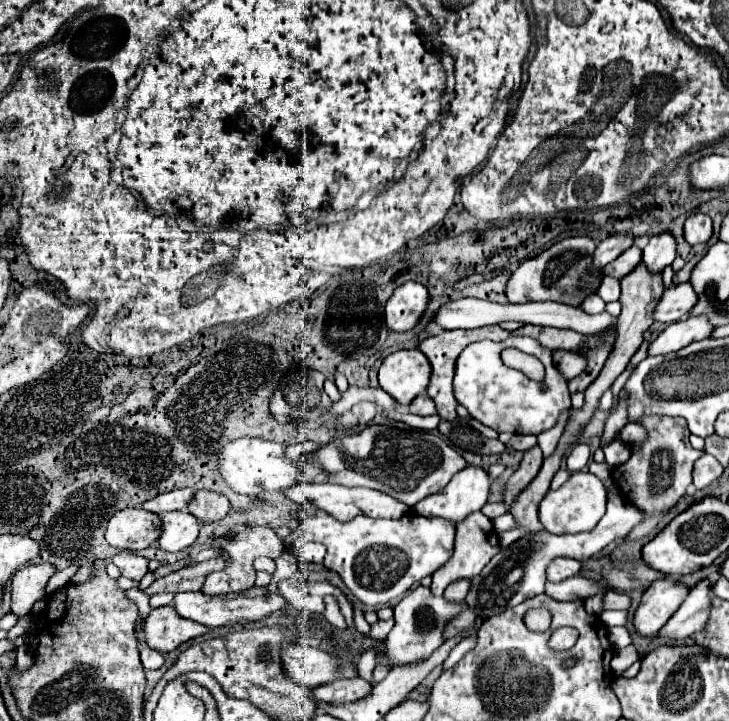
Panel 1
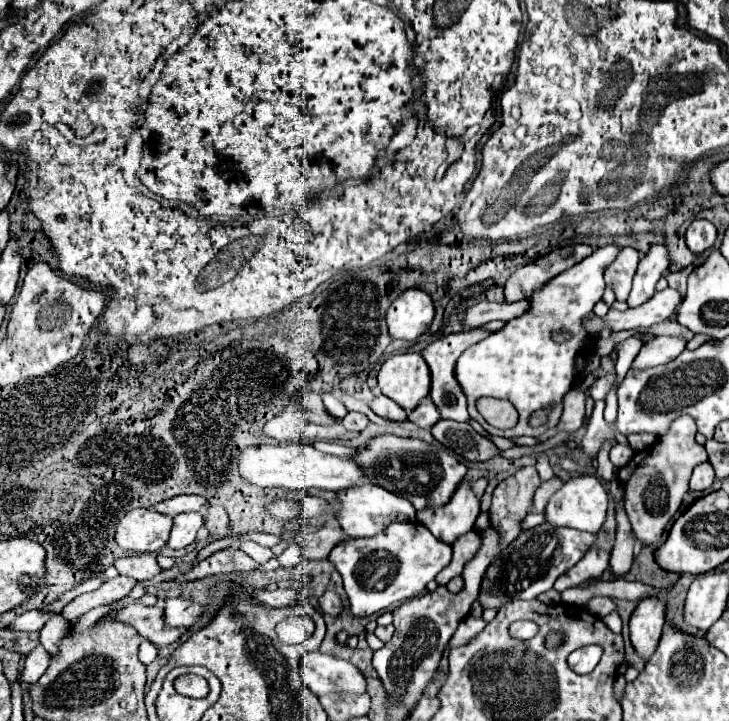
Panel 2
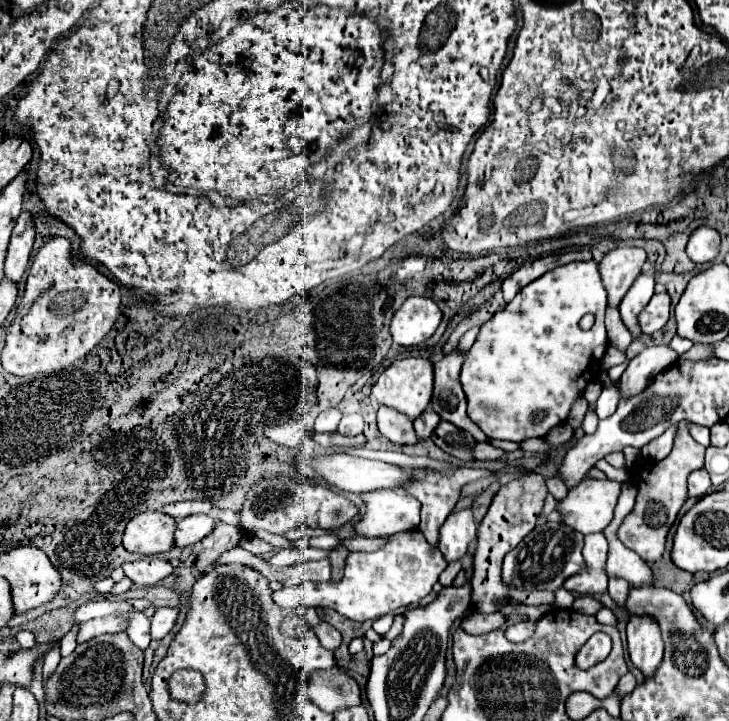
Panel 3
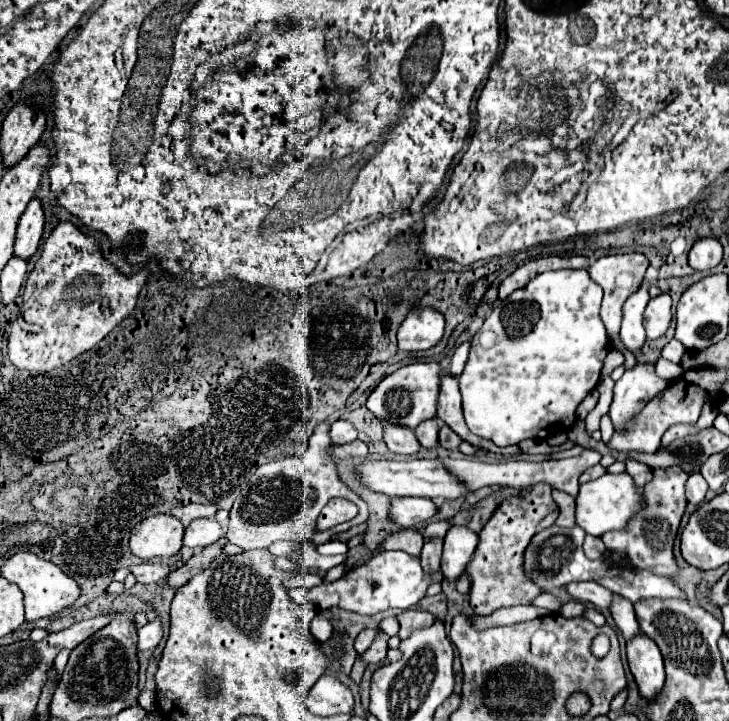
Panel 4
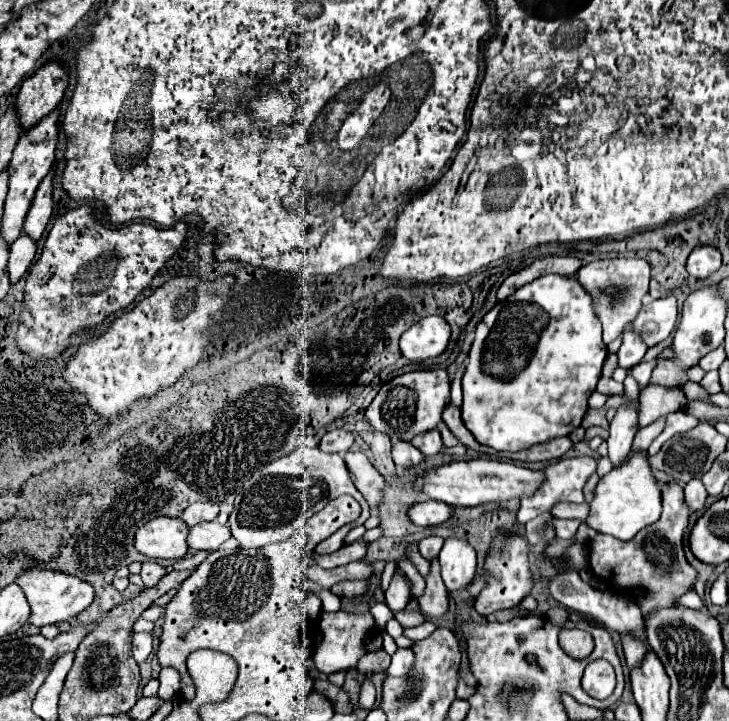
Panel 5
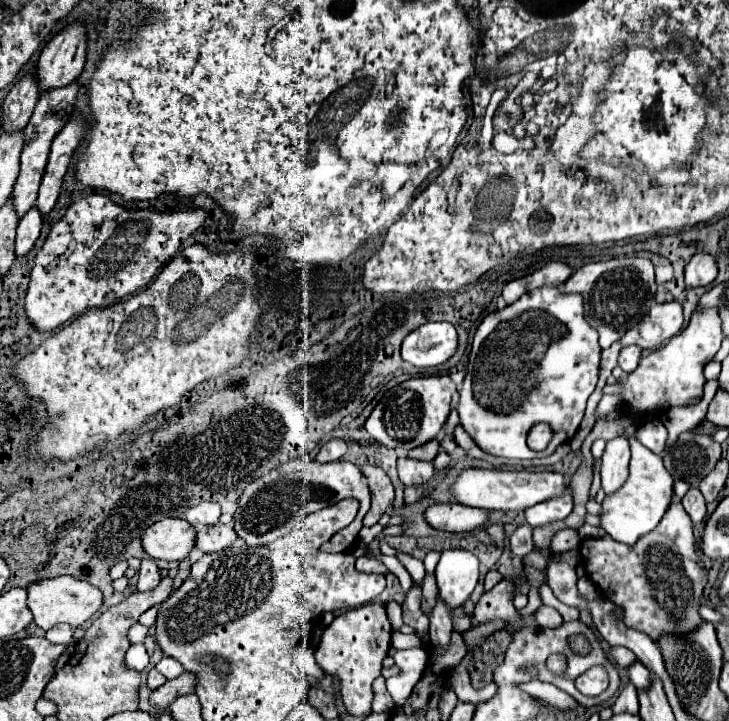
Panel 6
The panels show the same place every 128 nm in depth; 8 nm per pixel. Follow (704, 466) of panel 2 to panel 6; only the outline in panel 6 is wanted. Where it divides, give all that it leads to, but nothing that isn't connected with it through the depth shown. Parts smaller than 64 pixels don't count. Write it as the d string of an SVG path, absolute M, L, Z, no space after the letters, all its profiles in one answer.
M690 486L690 490L682 498L682 504L684 504L684 508L686 508L686 512L694 524L706 516L706 502L704 502L702 492L696 486Z

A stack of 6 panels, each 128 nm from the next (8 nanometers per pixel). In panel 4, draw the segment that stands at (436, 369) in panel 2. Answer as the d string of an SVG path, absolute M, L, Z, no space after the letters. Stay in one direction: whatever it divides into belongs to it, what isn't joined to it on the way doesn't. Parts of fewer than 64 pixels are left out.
M442 372L442 380L440 380L438 418L442 422L446 422L464 442L470 442L478 448L484 448L484 450L494 452L494 454L516 454L516 452L520 452L517 445L496 446L494 442L484 440L484 438L480 438L480 436L476 436L468 430L468 426L464 422L464 416L462 416L462 400L460 400L460 390L458 390L458 378L448 374L448 372Z

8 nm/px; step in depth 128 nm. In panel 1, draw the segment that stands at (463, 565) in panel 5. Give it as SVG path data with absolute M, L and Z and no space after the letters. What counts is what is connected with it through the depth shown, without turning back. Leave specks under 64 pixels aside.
M466 466L452 476L442 492L436 492L414 504L414 512L422 516L450 518L458 524L460 520L464 520L464 516L480 510L486 504L488 490L488 470L482 466Z

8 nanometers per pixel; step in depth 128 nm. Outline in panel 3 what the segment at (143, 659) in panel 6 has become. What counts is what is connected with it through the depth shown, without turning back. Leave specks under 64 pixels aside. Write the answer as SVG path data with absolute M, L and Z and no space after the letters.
M164 606L164 608L158 608L156 614L152 616L152 640L162 640L176 624L176 618L178 618L180 610L178 608L170 608L170 606Z

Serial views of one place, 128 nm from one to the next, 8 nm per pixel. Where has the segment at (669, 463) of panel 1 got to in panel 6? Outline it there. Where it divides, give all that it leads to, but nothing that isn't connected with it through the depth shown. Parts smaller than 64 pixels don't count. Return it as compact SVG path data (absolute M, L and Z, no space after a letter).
M678 498L672 500L660 524L642 536L634 546L624 546L610 536L582 540L580 556L586 574L600 586L602 594L624 610L624 622L646 632L654 642L662 632L682 634L694 630L702 618L698 614L702 590L706 586L706 570L696 562L694 550L684 552L678 544L696 544L692 520L684 512Z

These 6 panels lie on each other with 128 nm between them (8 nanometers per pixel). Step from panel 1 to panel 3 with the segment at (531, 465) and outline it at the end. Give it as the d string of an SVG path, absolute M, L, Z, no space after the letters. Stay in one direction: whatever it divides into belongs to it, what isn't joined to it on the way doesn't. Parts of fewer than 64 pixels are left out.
M524 472L520 478L510 480L506 486L500 486L500 490L496 492L478 528L478 546L474 554L474 574L472 574L472 608L476 612L496 612L498 608L506 606L512 598L520 600L522 604L532 604L532 606L538 606L538 604L552 606L554 604L554 592L548 592L548 590L520 592L520 590L512 590L504 586L500 580L500 568L502 568L502 560L506 552L516 548L518 542L528 532L532 532L542 512L546 494L548 494L548 488L544 484L544 476L538 472Z

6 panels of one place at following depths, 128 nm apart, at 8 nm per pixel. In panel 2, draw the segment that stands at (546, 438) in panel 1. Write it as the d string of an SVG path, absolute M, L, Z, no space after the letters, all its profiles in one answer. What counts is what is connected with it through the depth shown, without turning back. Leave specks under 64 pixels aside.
M544 452L538 454L538 458L536 458L536 470L538 470L538 474L540 474L542 480L550 480L554 476L554 472L552 472L552 468L548 464L548 456Z

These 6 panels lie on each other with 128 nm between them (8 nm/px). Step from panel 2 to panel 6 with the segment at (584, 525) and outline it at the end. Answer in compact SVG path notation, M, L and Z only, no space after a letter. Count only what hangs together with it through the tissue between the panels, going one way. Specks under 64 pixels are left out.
M630 436L630 450L632 450L632 458L628 464L628 478L616 492L606 494L600 512L600 528L604 528L606 534L610 534L616 542L628 546L636 544L640 536L652 532L658 526L674 494L672 492L674 478L664 468L662 458L650 452L646 446L642 446L636 436Z

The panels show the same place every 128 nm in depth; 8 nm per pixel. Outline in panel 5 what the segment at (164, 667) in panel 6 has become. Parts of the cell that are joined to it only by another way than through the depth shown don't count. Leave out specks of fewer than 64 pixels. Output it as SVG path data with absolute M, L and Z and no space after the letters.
M162 668L158 680L160 680L158 696L162 696L162 700L172 700L180 692L180 676L174 668Z

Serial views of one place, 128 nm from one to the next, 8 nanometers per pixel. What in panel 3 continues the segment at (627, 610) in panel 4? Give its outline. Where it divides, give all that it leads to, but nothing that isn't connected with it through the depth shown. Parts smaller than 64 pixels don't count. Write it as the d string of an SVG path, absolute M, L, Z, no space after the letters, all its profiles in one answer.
M610 578L608 580L608 592L610 592L612 600L618 602L622 608L624 608L624 600L628 596L628 588L630 588L630 584L626 580L620 580L620 578Z

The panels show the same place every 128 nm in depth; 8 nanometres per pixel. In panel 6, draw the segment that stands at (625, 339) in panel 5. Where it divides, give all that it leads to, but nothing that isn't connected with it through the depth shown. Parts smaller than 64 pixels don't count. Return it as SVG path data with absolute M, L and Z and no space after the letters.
M626 346L620 350L620 356L618 356L618 366L624 370L624 372L634 372L638 368L638 362L642 358L642 348L640 346Z

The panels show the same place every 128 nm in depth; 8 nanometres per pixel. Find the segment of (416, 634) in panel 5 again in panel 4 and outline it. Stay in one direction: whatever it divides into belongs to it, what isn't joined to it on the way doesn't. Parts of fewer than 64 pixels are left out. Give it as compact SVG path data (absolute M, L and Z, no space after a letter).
M406 610L406 612L398 614L396 618L398 618L398 622L400 622L398 638L402 638L402 640L404 640L406 636L410 636L412 630L422 628L422 626L428 626L428 624L432 624L432 620L434 620L434 616L432 616L430 612L424 612L424 610Z

